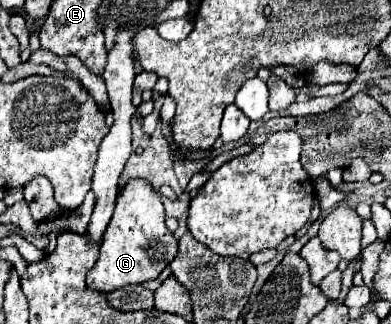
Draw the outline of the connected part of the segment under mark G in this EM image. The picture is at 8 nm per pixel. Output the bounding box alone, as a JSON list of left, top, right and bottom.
[87,180,177,294]

